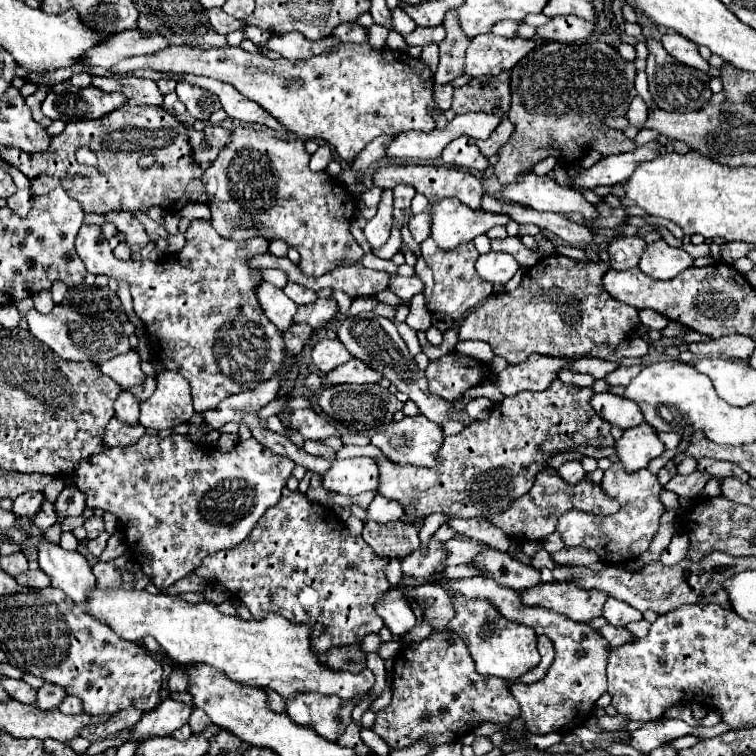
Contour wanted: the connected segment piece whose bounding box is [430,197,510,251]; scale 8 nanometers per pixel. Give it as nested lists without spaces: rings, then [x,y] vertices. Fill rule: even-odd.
[[[454,197],[430,203],[430,211],[430,237],[438,243],[442,251],[452,251],[462,243],[470,243],[474,237],[484,235],[488,229],[496,225],[506,225],[510,219],[504,213],[488,213],[482,209],[474,211]]]

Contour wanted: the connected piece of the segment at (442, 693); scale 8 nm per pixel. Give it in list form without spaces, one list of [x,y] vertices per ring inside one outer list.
[[[418,585],[418,587],[412,587],[412,589],[408,591],[408,595],[410,595],[412,599],[416,599],[416,601],[424,607],[424,619],[432,625],[432,635],[426,637],[426,639],[422,639],[422,641],[418,641],[418,643],[414,643],[414,645],[406,645],[404,649],[398,651],[398,655],[396,655],[396,659],[394,659],[394,669],[392,669],[392,703],[390,703],[386,709],[382,709],[382,711],[376,713],[376,723],[372,725],[372,729],[390,745],[390,749],[402,749],[402,747],[408,747],[408,745],[412,745],[412,743],[416,743],[416,741],[420,741],[420,739],[428,739],[428,741],[438,743],[438,745],[440,745],[440,743],[452,743],[452,741],[458,741],[460,737],[472,733],[474,727],[480,725],[480,723],[484,723],[484,721],[508,723],[508,721],[512,721],[514,717],[518,717],[518,715],[520,715],[520,707],[518,707],[516,699],[512,697],[512,693],[510,693],[510,689],[508,689],[508,681],[504,681],[504,679],[500,679],[500,677],[482,677],[480,673],[476,673],[476,669],[474,669],[474,659],[472,659],[472,655],[470,655],[466,643],[462,641],[462,637],[460,637],[458,633],[452,633],[452,631],[448,629],[448,623],[454,619],[454,599],[452,599],[440,585]]]

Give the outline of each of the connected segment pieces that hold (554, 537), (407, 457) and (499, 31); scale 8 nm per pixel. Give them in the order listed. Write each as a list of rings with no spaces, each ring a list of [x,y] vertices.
[[[555,531],[546,537],[546,539],[543,540],[543,547],[551,554],[554,554],[555,552],[562,549],[564,547],[564,543],[560,537],[560,534]]]
[[[416,415],[404,417],[398,423],[390,423],[386,431],[372,435],[370,443],[376,445],[394,463],[432,467],[442,439],[444,435],[438,423]]]
[[[500,21],[500,23],[496,23],[492,27],[492,33],[494,35],[500,35],[500,37],[514,37],[516,27],[518,27],[516,21]]]

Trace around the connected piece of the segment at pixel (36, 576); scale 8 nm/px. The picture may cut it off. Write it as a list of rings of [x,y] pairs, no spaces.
[[[40,569],[20,573],[20,575],[16,577],[16,581],[18,581],[20,585],[26,585],[26,587],[36,587],[36,589],[42,589],[42,587],[48,587],[48,585],[50,585],[50,579],[48,579],[48,577],[46,577]]]

